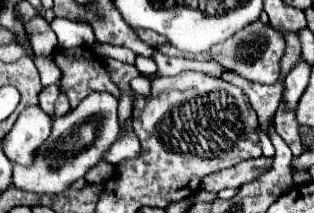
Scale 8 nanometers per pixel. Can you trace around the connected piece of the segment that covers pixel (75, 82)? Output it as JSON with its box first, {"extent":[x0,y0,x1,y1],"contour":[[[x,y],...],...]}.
{"extent":[54,48,120,108],"contour":[[[58,48],[54,52],[54,62],[62,70],[60,88],[62,94],[68,96],[72,108],[76,108],[76,104],[80,104],[90,90],[106,90],[120,96],[118,88],[110,82],[102,58],[90,48]]]}

